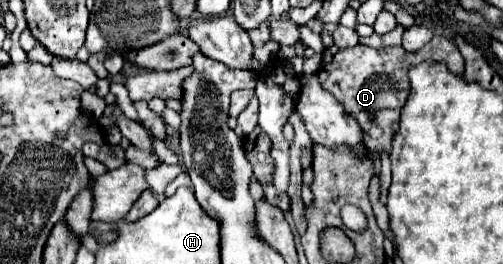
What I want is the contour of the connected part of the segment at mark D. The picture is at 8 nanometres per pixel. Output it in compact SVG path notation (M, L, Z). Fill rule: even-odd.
M434 35L430 43L426 43L420 51L414 53L408 53L402 47L372 49L360 43L348 49L332 49L332 59L330 63L326 63L326 59L322 61L318 79L320 85L326 91L330 91L342 103L342 107L360 123L368 151L380 153L390 151L394 131L398 129L400 123L400 111L410 91L408 67L412 63L422 63L426 59L438 59L446 63L448 69L456 75L464 73L464 57L460 55L458 47L444 35Z

